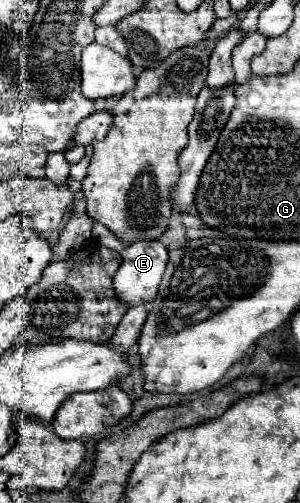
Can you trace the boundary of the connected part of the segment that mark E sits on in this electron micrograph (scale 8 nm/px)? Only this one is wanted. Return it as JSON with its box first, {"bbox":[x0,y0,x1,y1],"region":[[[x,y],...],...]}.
{"bbox":[92,223,168,305],"region":[[[100,223],[94,225],[92,235],[104,247],[110,247],[110,249],[114,249],[114,251],[118,251],[122,255],[122,263],[120,263],[120,267],[118,267],[118,271],[114,275],[116,297],[126,301],[128,305],[138,305],[138,303],[152,301],[156,297],[156,293],[158,293],[158,285],[160,285],[160,279],[162,279],[166,263],[168,263],[168,249],[160,241],[138,241],[138,243],[130,243],[126,247],[126,245],[122,245],[122,241],[114,233],[104,229]]]}

